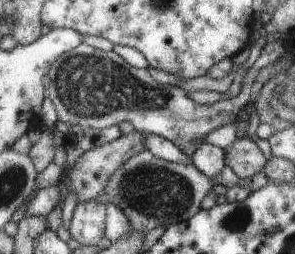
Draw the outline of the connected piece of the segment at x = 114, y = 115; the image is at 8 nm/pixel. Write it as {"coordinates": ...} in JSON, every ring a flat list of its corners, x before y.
{"coordinates":[[80,43,53,61,47,89,57,111,57,119,70,127,102,129,130,121,139,132,165,137,186,155,193,156,204,145,208,133,235,121,240,109,249,102,258,71,260,69,247,71,241,92,236,97,212,104,197,104,185,90,160,84,152,79,146,68,130,65,117,49,104,51]]}

